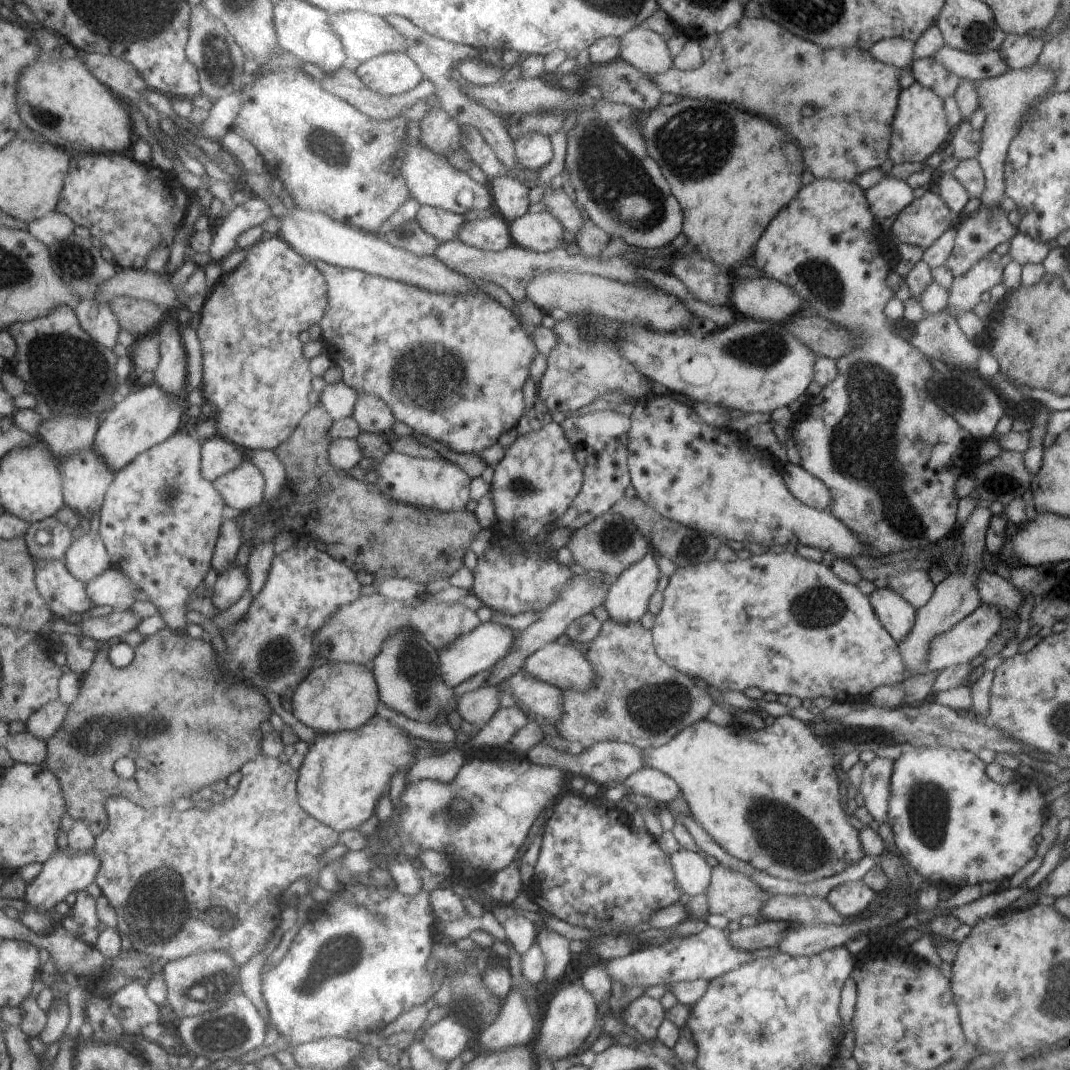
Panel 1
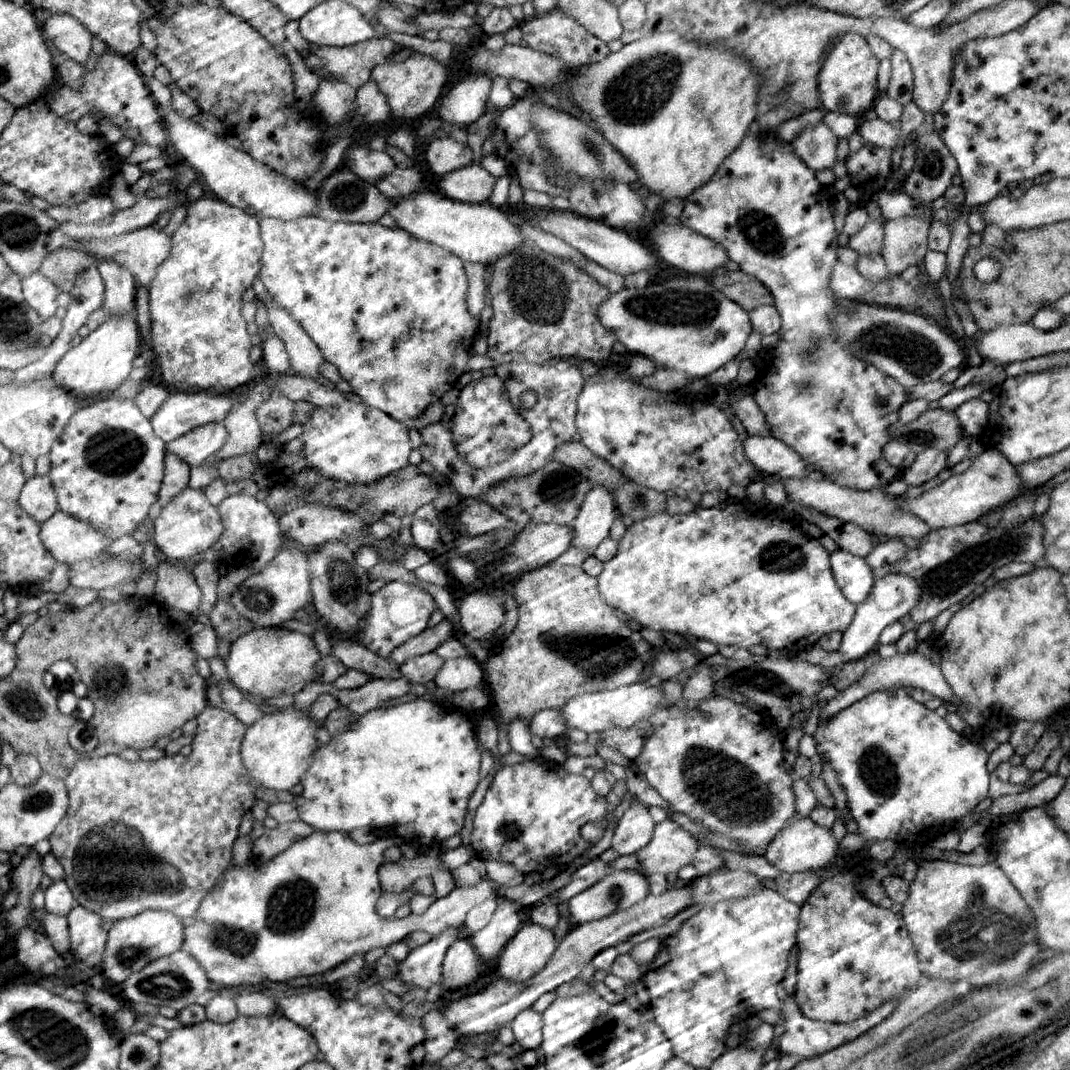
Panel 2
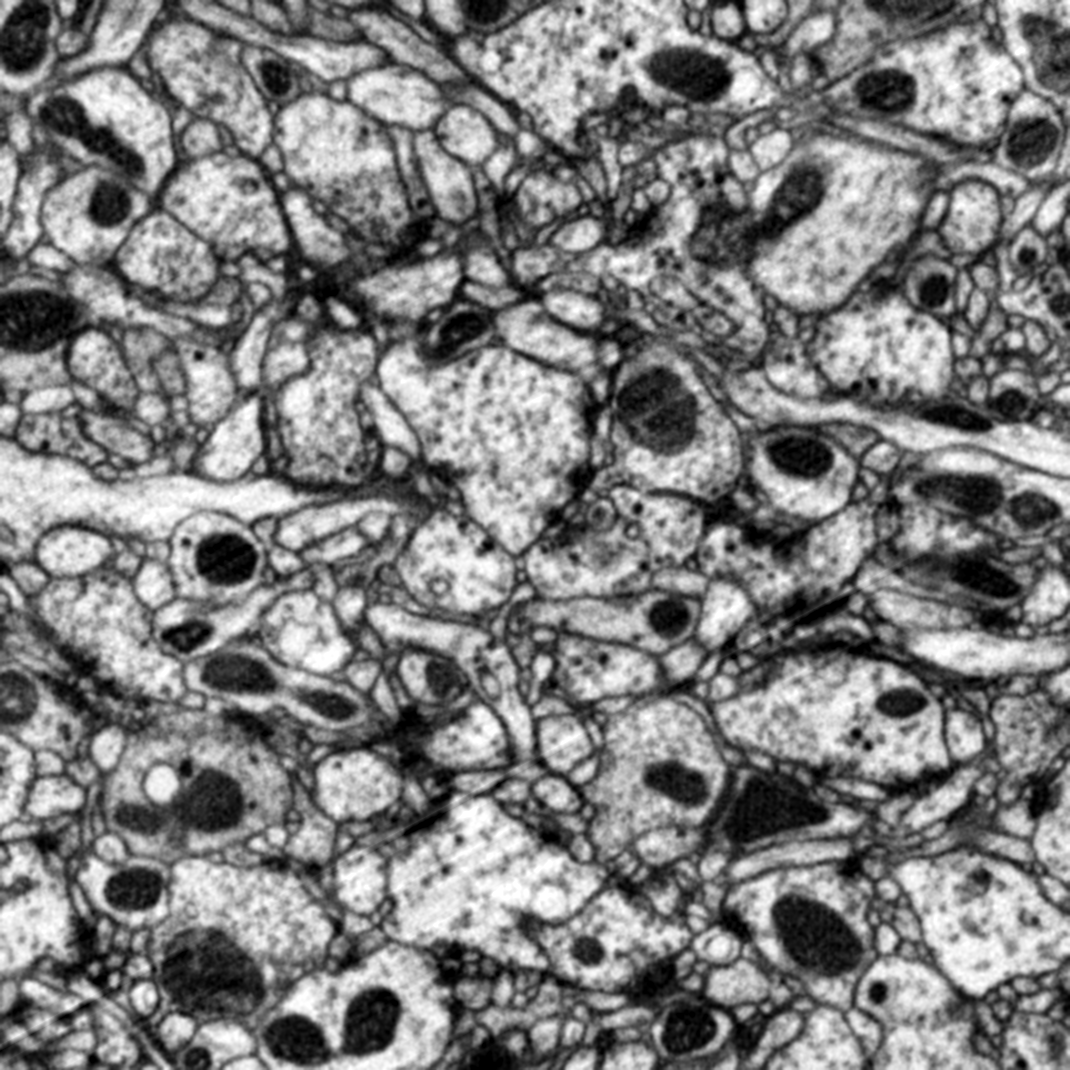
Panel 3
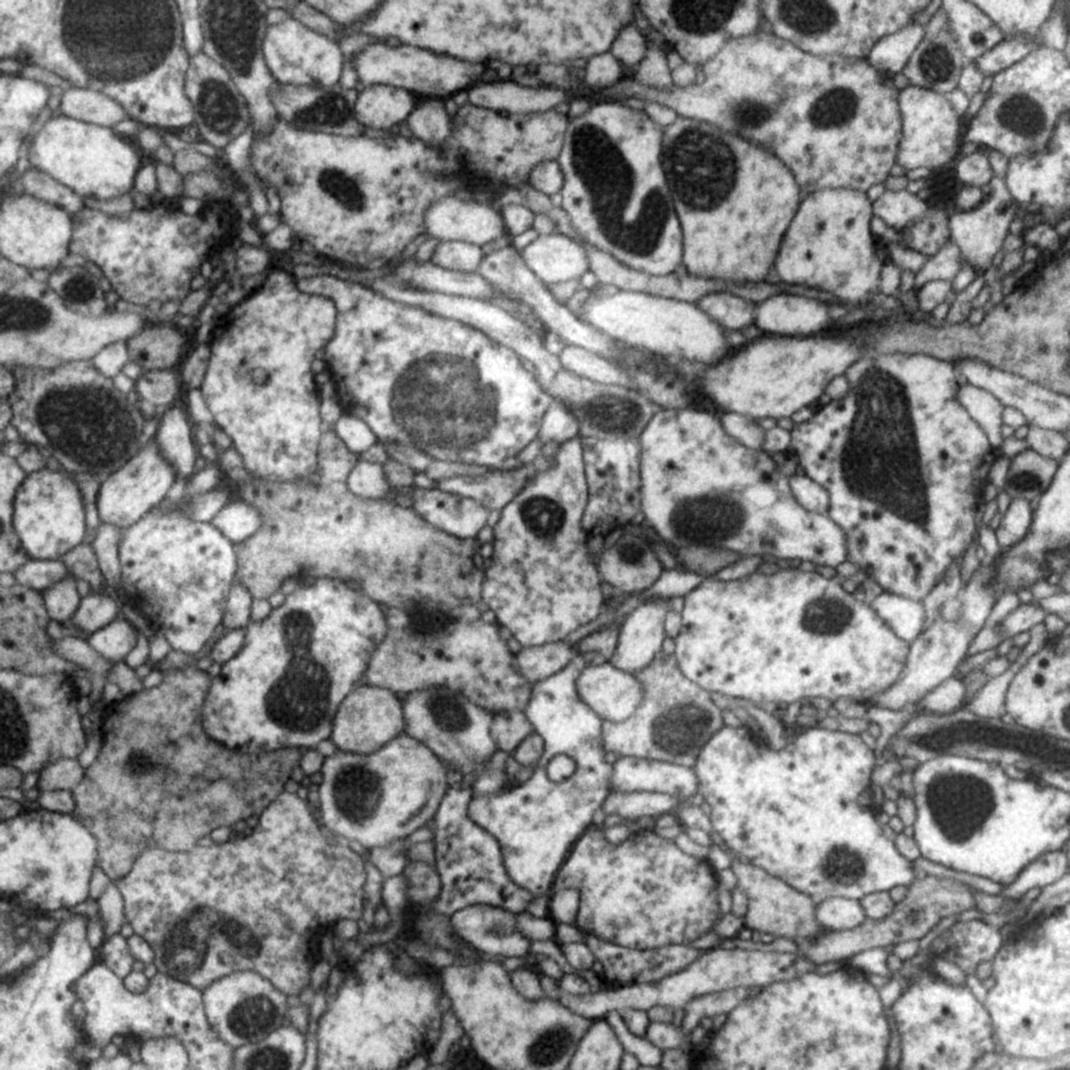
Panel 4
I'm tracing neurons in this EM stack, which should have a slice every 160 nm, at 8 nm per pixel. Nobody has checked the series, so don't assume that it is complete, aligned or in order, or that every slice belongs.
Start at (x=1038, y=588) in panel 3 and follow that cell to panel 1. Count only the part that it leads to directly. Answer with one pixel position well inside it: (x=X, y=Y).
(x=956, y=597)

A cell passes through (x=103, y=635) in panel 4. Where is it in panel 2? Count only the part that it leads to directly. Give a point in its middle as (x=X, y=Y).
(x=71, y=540)

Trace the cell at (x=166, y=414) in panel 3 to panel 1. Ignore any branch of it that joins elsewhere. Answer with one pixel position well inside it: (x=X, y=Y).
(x=98, y=319)

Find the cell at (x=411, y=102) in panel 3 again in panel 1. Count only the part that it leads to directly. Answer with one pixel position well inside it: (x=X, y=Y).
(x=365, y=35)

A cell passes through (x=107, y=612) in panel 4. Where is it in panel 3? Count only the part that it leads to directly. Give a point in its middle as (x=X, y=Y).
(x=157, y=586)

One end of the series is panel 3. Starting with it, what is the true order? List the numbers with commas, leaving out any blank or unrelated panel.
3, 2, 1, 4

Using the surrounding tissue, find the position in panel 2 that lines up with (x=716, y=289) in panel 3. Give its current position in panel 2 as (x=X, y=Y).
(x=587, y=156)

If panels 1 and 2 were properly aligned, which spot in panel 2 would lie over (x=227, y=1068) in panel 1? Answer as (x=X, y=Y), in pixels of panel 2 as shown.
(x=178, y=1025)

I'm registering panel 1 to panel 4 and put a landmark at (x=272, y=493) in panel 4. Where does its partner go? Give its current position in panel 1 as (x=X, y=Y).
(x=260, y=461)

